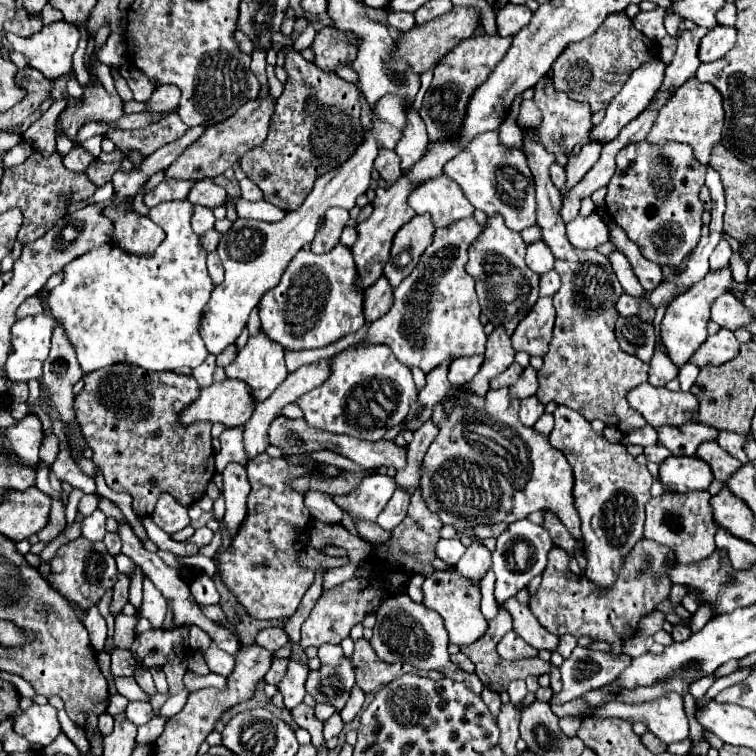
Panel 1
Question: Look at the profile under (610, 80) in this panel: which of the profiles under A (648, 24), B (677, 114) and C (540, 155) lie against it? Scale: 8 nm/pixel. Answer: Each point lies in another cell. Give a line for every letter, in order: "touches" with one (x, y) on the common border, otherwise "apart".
A: touches (642, 32)
B: apart
C: apart

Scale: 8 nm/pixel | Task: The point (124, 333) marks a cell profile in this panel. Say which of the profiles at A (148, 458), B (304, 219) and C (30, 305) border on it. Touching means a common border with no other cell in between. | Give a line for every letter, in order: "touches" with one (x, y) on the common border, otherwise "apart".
A: touches (129, 364)
B: touches (200, 320)
C: touches (31, 315)

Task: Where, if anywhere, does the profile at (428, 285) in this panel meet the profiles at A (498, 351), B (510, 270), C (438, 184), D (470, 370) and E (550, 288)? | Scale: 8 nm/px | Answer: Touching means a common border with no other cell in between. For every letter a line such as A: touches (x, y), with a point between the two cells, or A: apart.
A: touches (485, 345)
B: touches (469, 273)
C: touches (454, 222)
D: touches (467, 356)
E: apart

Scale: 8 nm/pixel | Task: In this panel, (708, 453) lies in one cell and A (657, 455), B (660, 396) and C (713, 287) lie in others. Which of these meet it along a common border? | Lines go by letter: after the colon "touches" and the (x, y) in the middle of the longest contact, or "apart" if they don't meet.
A: apart
B: apart
C: apart

